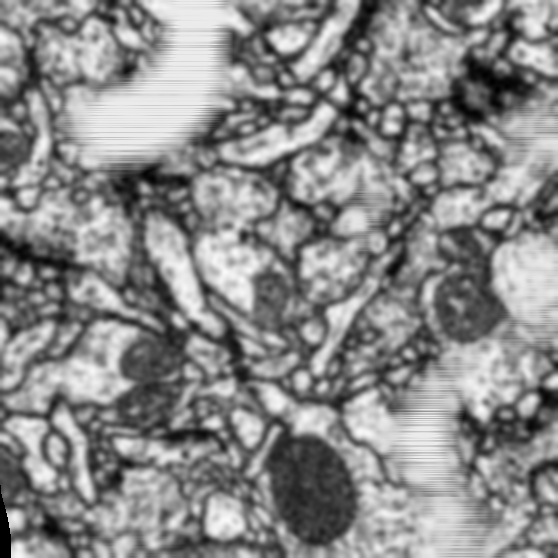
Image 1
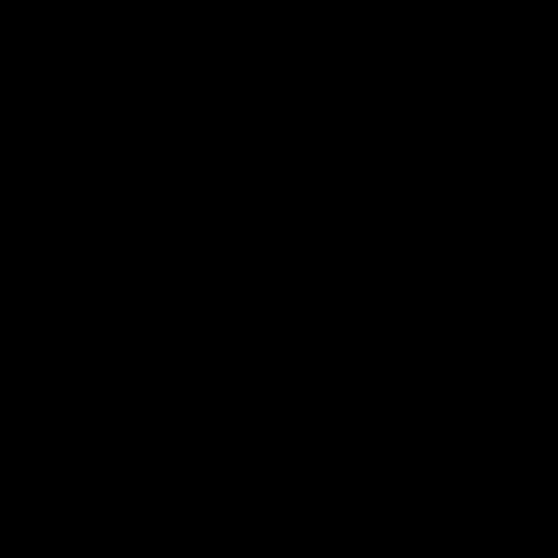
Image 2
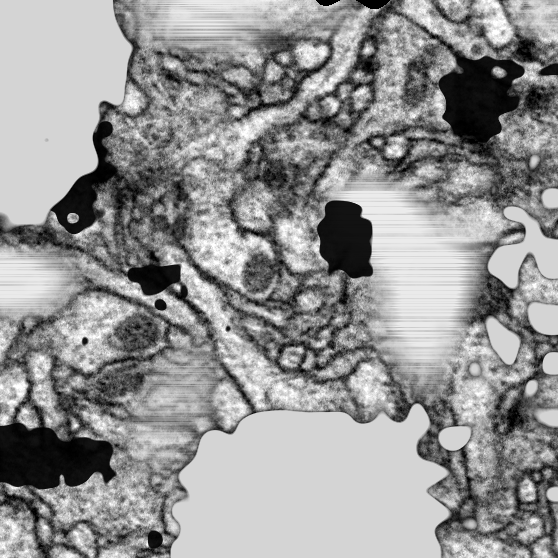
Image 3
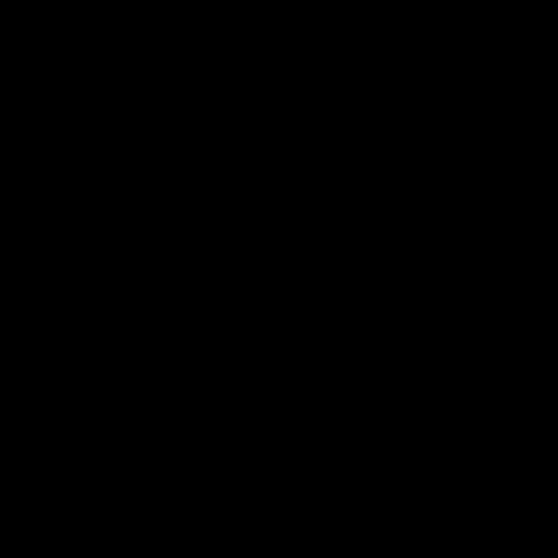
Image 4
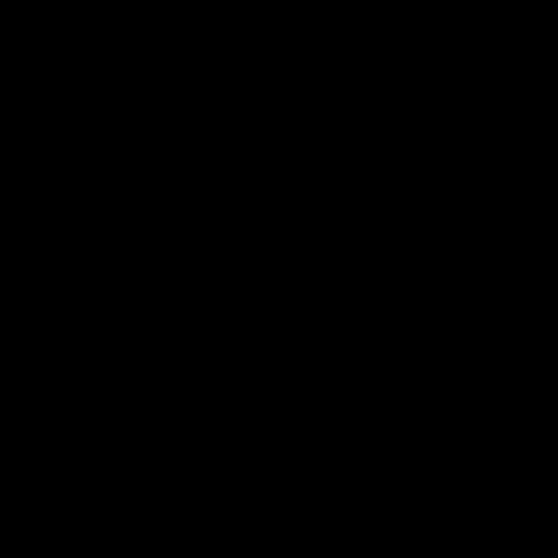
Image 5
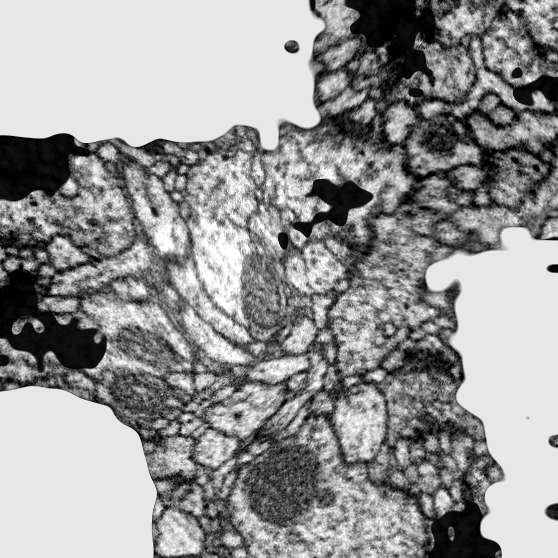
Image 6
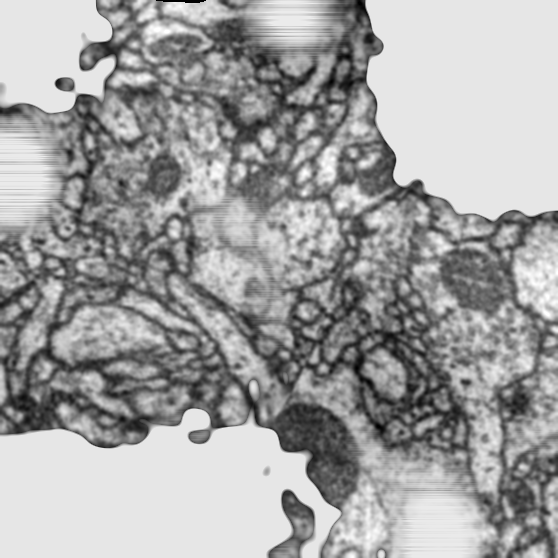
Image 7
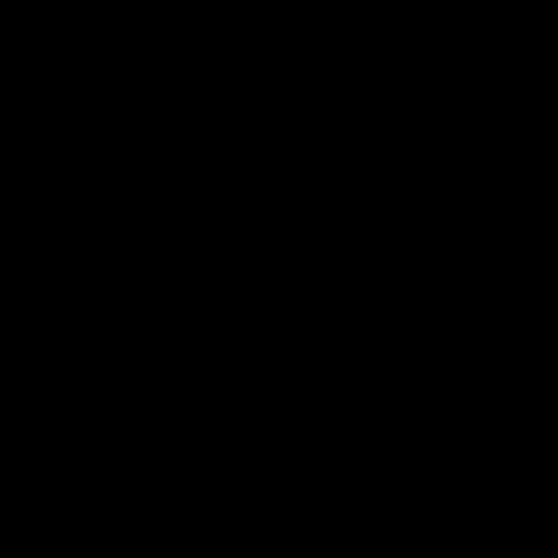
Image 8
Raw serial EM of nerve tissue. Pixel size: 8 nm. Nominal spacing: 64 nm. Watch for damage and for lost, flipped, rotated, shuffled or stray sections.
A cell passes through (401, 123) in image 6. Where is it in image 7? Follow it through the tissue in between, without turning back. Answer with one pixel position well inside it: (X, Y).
(370, 159)

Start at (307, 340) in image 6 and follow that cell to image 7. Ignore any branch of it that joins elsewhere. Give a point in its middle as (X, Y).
(307, 312)

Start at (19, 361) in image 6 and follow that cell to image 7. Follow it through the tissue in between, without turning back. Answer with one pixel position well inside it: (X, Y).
(100, 331)

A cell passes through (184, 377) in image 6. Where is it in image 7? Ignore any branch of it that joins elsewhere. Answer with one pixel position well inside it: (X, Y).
(186, 342)

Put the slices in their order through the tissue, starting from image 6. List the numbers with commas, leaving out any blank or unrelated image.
6, 1, 3, 7

